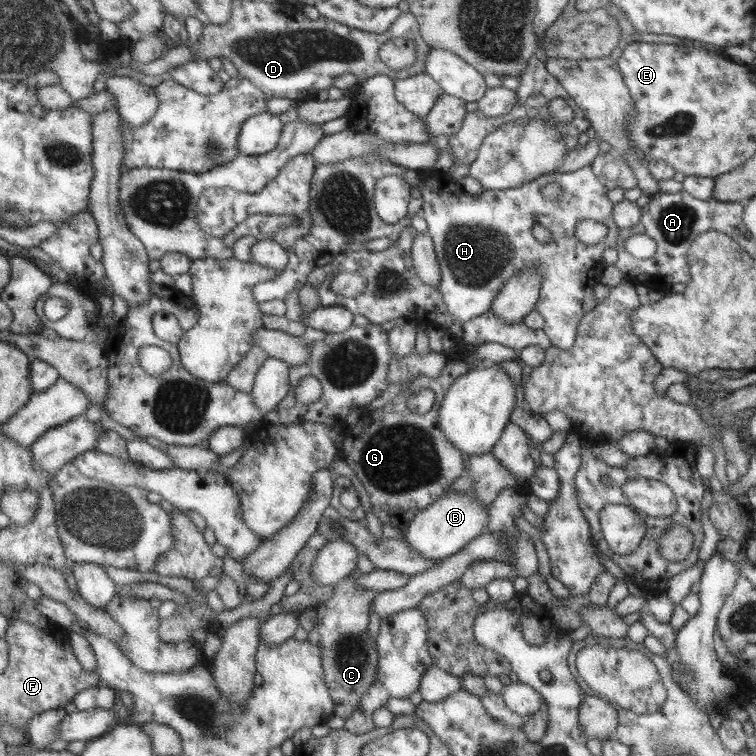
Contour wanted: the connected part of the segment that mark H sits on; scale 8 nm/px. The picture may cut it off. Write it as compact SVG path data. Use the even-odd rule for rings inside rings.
M588 165L574 172L548 173L518 188L484 189L479 196L467 194L462 185L447 171L440 172L440 170L432 169L420 170L417 173L420 178L417 186L424 199L422 216L427 221L428 235L432 238L442 276L438 288L443 294L443 301L449 313L462 322L466 322L490 311L490 304L500 289L504 288L516 274L535 266L543 275L543 284L540 287L537 303L538 311L545 320L542 330L555 348L561 350L573 348L579 328L578 322L584 318L586 312L594 310L598 302L594 287L601 284L605 266L604 251L616 246L619 232L613 218L615 205L608 199L609 190L594 175L592 167ZM550 182L556 182L562 188L561 197L557 200L547 200L541 194L542 188ZM582 220L594 220L604 224L609 231L604 241L592 246L581 242L576 235L576 226ZM536 224L548 229L552 238L547 242L538 242L532 234L532 229Z

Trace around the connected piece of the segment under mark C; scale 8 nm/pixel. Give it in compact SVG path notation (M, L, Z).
M356 569L346 578L342 578L334 586L334 594L322 606L317 607L317 627L320 633L319 646L322 648L322 666L325 673L325 682L330 692L330 697L334 702L334 714L345 720L356 711L361 704L363 697L368 694L371 687L374 686L378 677L378 647L377 639L372 639L368 633L368 622L372 614L370 608L372 600L378 594L374 590L360 590L356 584L356 577L362 574Z

